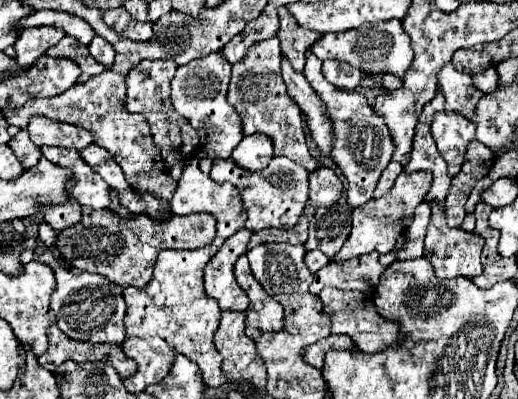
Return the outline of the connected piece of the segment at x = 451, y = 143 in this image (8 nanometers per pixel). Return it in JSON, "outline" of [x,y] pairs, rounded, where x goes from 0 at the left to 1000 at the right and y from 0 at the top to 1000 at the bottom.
{"outline":[[[855,276],[836,291],[832,341],[867,416],[867,441],[882,441],[894,411],[898,371],[917,346],[917,311],[886,281]]]}

